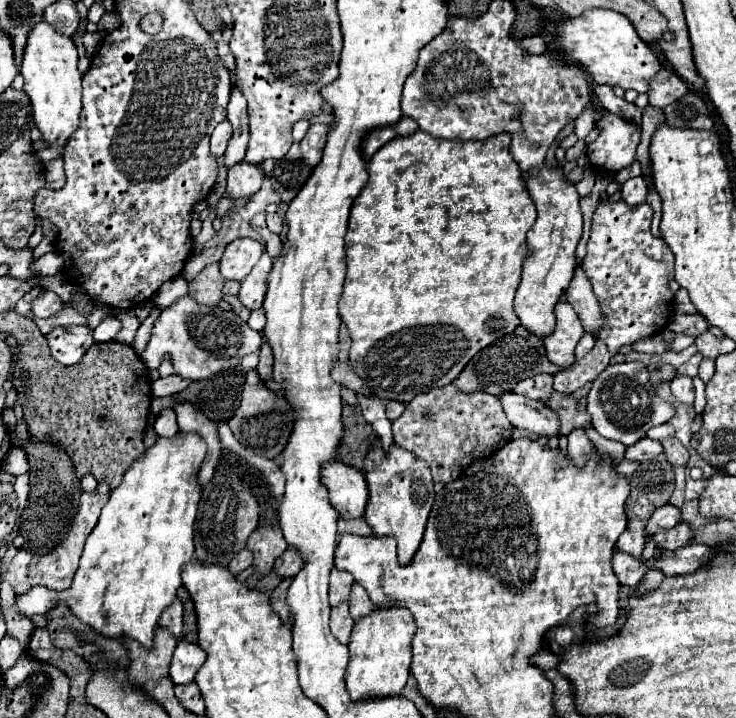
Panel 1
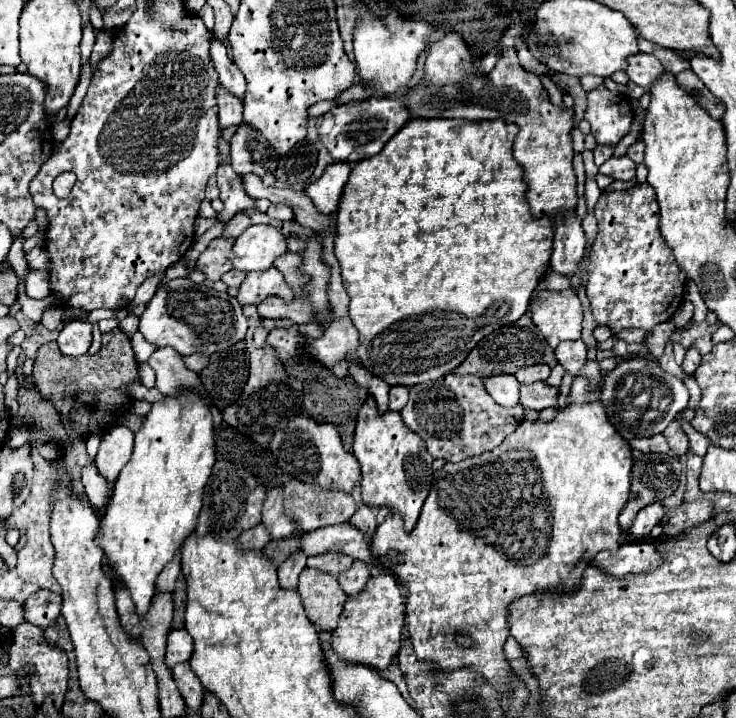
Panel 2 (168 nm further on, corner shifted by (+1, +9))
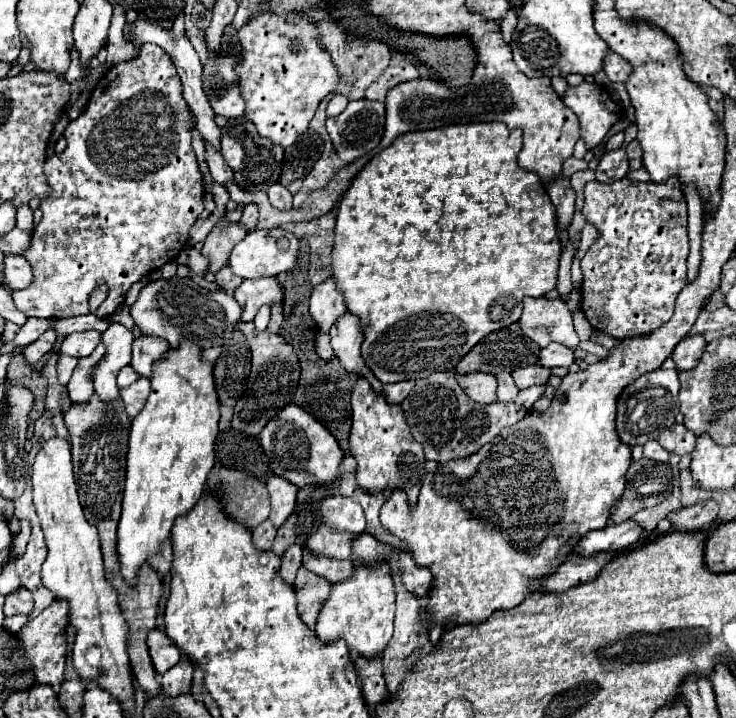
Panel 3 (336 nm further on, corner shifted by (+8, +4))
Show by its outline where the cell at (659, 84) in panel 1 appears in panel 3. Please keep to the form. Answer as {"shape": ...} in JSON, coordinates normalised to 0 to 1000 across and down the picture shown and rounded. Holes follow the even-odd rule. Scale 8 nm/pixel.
{"shape":[[[825,71],[822,82],[819,82],[819,99],[825,102],[827,113],[841,113],[841,116],[849,116],[855,102],[857,102],[857,91],[844,82],[838,74],[833,71]]]}

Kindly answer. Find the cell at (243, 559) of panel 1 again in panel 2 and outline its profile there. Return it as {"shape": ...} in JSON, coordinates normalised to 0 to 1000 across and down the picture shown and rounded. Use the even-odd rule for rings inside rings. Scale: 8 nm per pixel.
{"shape":[[[351,730],[351,733],[345,733],[342,738],[334,738],[334,741],[323,749],[326,766],[356,766],[364,755],[367,755],[367,744],[361,741],[359,730]]]}

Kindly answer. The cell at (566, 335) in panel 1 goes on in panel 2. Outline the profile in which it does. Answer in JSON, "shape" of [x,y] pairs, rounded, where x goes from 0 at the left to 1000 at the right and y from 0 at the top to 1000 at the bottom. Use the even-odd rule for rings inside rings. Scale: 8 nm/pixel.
{"shape":[[[777,401],[764,407],[728,404],[720,423],[723,448],[734,457],[742,476],[758,482],[758,468],[788,471],[791,460],[791,426]]]}

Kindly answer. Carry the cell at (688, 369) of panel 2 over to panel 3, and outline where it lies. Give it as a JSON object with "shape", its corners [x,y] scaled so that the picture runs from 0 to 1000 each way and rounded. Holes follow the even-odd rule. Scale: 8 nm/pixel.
{"shape":[[[933,467],[928,475],[923,475],[923,481],[917,483],[917,489],[912,494],[920,514],[923,517],[942,514],[950,506],[958,481],[961,481],[961,475],[955,472],[955,467]]]}

